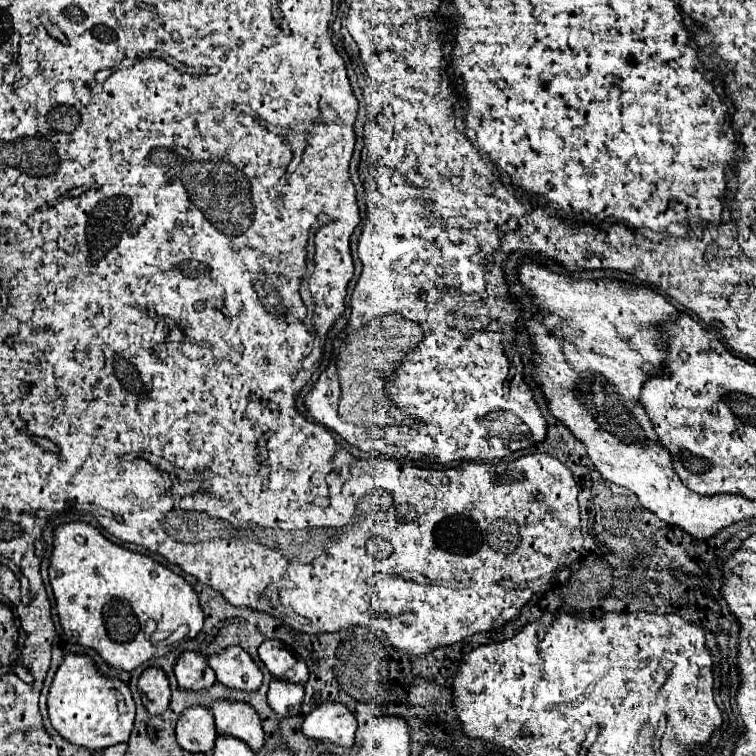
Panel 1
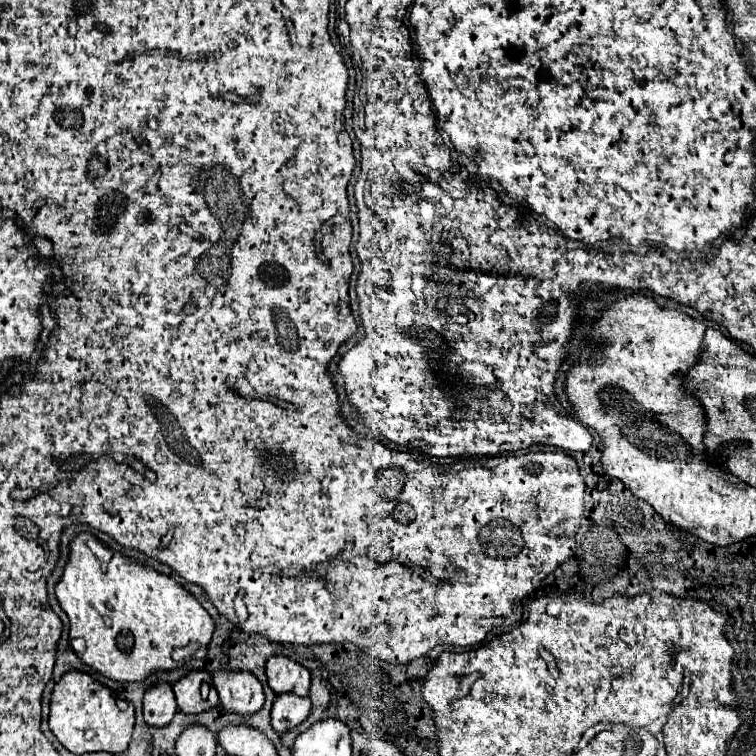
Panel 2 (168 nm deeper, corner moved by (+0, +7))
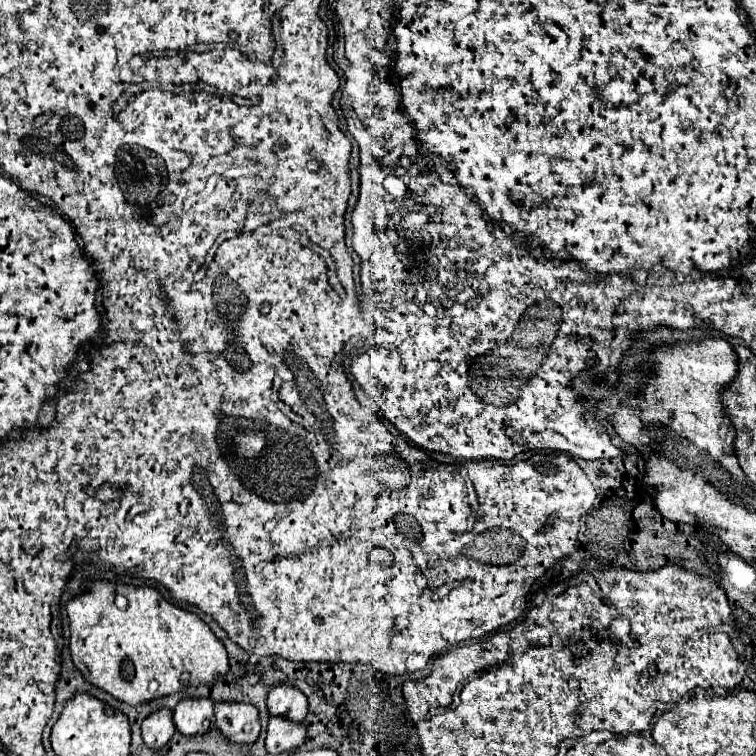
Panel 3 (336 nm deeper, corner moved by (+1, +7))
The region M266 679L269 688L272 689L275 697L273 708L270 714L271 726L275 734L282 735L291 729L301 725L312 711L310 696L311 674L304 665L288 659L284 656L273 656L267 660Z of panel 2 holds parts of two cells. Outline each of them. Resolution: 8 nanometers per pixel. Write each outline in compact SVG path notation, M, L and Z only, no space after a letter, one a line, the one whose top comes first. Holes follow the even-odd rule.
M270 657L266 664L266 679L275 695L293 693L299 697L310 696L310 671L288 657Z
M283 693L276 696L270 719L275 734L281 736L309 718L312 703L309 697L299 697L293 693Z

